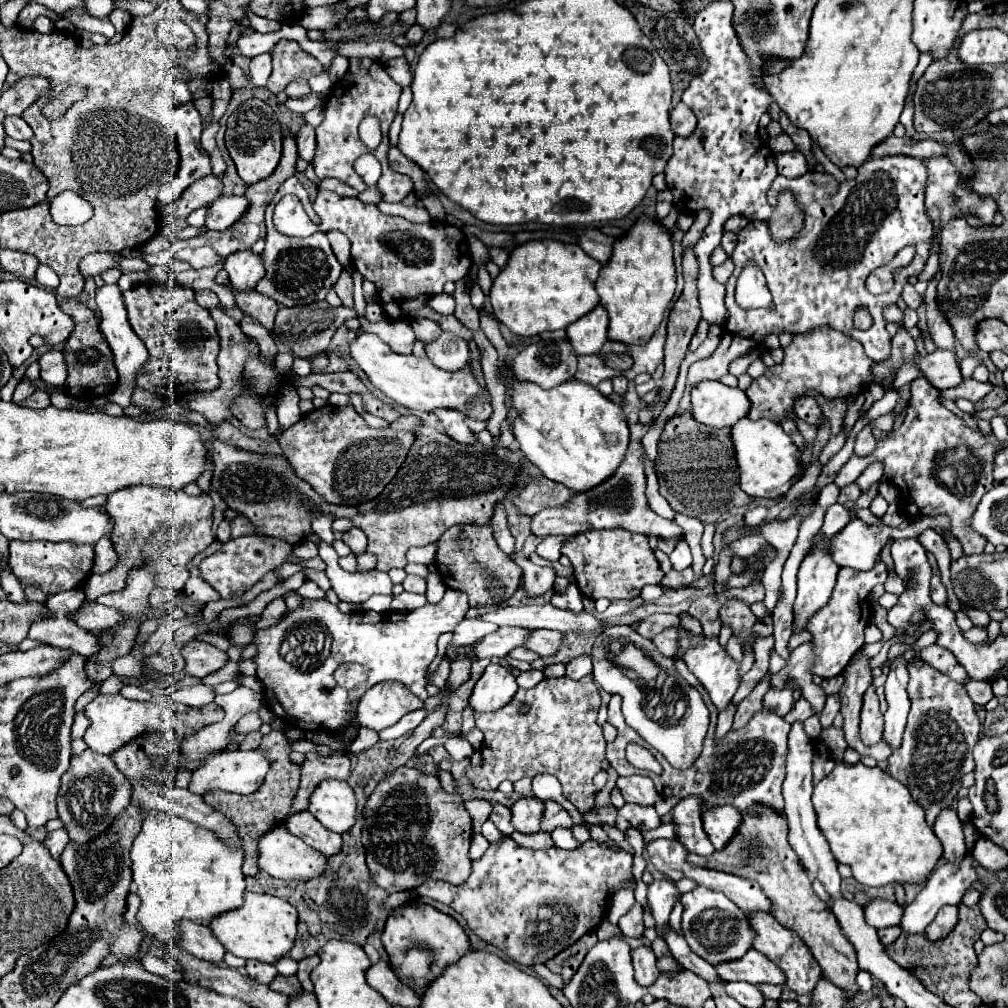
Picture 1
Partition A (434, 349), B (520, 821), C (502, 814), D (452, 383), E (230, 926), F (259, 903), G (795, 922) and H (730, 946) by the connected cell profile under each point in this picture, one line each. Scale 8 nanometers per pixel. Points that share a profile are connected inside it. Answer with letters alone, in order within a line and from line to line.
A
B
C
D
E F
G
H

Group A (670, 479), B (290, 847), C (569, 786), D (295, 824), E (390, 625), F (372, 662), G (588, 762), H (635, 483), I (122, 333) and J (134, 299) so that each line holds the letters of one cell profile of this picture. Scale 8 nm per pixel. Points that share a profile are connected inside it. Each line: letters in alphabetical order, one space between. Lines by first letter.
A
B
C G
D
E F
H
I
J

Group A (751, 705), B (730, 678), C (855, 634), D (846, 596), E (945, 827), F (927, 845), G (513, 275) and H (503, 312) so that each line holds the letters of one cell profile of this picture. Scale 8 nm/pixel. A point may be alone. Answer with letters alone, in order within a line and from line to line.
A
B
C D
E
F
G H

